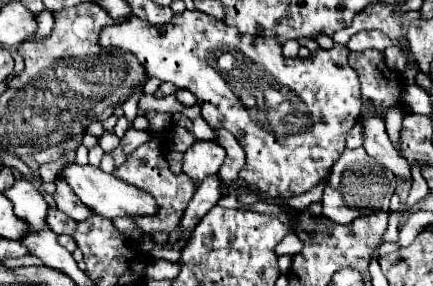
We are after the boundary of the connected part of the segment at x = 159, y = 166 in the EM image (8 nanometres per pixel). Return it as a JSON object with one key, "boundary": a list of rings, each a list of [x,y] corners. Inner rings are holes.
{"boundary":[[[148,113],[146,119],[148,119],[148,123],[150,123],[150,129],[148,129],[150,139],[148,139],[144,145],[140,145],[136,151],[132,151],[132,153],[126,157],[126,161],[114,171],[114,175],[116,175],[118,179],[122,179],[122,181],[126,181],[126,183],[130,183],[130,185],[134,185],[134,187],[140,187],[142,191],[150,193],[150,195],[156,199],[156,203],[158,203],[158,211],[156,211],[154,215],[150,215],[150,217],[148,217],[148,215],[138,215],[138,217],[128,217],[128,219],[134,221],[134,225],[136,225],[144,235],[154,235],[154,233],[158,233],[158,231],[172,233],[172,231],[178,227],[180,217],[182,217],[182,213],[184,213],[184,209],[186,209],[188,201],[192,199],[192,195],[194,195],[194,191],[196,191],[198,185],[196,185],[188,175],[174,175],[174,173],[168,169],[168,161],[166,161],[166,157],[164,157],[166,141],[162,139],[162,131],[172,125],[172,115],[170,115],[170,113],[154,113],[154,115]]]}

